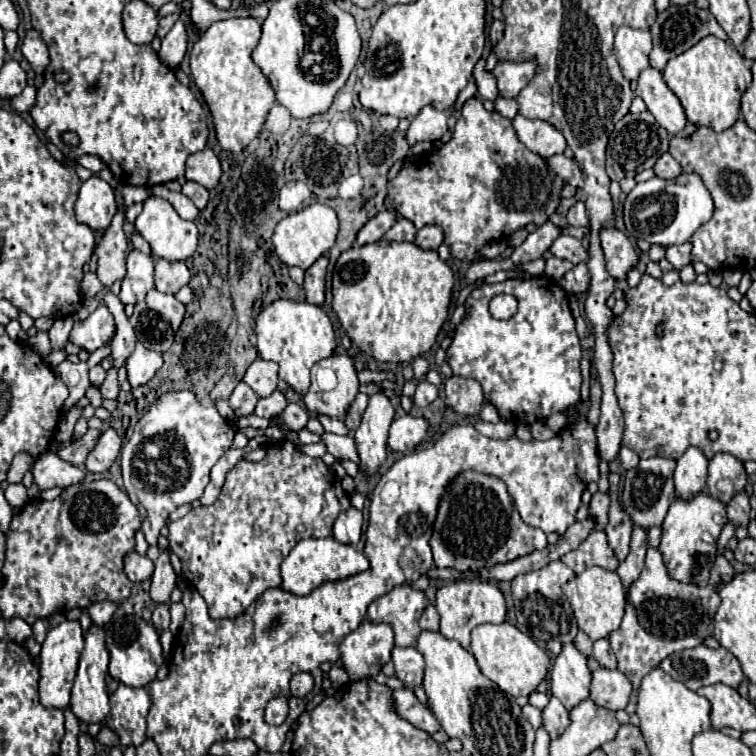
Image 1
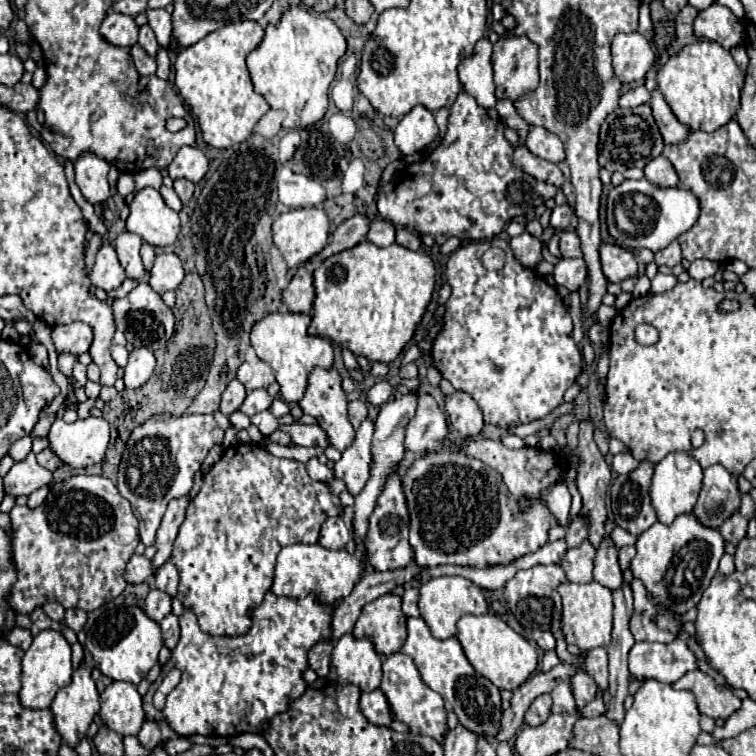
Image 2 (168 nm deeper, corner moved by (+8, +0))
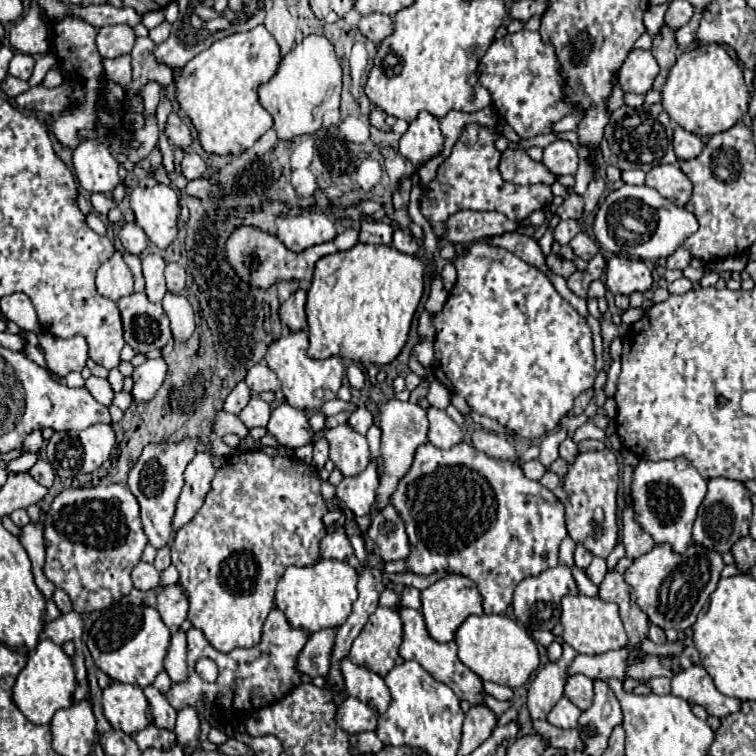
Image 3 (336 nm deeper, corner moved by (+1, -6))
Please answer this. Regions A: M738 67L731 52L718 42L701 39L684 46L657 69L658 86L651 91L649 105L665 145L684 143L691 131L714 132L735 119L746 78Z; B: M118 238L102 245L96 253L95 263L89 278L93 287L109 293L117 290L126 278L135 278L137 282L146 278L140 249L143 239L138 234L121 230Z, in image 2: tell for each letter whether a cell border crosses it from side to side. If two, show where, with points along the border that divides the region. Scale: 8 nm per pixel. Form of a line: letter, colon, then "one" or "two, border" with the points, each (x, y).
A: two, border (656, 89), (660, 92), (672, 113), (690, 131)
B: two, border (112, 241), (117, 259), (127, 276)

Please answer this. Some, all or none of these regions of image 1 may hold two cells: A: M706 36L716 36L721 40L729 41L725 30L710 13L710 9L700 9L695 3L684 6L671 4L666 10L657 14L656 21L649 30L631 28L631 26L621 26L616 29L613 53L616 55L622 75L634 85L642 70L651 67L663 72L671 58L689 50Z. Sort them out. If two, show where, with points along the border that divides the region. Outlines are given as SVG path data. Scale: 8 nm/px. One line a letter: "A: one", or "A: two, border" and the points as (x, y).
A: two, border (649, 30), (652, 41), (652, 47), (648, 55), (649, 66)

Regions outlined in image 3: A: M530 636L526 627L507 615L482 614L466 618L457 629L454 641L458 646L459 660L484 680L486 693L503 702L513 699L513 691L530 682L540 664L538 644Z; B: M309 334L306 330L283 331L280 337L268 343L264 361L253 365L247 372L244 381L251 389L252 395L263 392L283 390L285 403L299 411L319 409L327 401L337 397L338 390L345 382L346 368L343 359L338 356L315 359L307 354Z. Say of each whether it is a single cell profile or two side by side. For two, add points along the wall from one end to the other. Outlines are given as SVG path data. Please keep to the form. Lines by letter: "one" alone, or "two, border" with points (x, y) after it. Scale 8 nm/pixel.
A: two, border (484, 681), (494, 681), (501, 685), (507, 685), (513, 690)
B: two, border (263, 362), (274, 373), (280, 382), (281, 389)

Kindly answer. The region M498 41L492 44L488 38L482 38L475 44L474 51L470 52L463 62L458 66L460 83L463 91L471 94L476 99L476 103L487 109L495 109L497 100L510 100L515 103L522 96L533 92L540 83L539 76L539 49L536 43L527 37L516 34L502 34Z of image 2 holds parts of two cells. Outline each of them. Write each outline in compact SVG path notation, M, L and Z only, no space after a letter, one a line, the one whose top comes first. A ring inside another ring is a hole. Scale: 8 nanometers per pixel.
M502 34L493 45L491 63L493 82L497 100L510 100L515 103L522 96L533 92L540 83L539 49L536 43L527 37L516 34Z
M482 38L458 66L463 91L471 94L476 103L487 109L495 109L497 99L493 82L491 55L493 44L488 38Z

